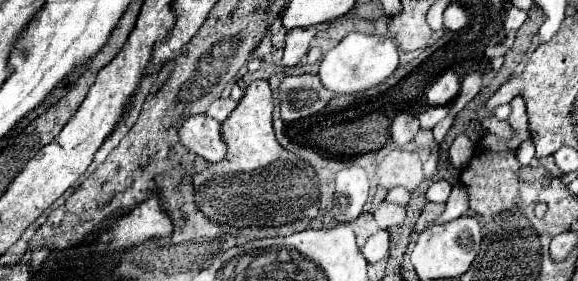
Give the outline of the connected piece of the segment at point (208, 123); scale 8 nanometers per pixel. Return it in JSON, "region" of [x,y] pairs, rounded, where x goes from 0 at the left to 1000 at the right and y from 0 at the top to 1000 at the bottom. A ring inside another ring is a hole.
{"region":[[[358,409],[327,416],[313,459],[313,502],[334,530],[334,544],[365,580],[386,573],[393,552],[393,516],[382,488],[382,438]]]}

